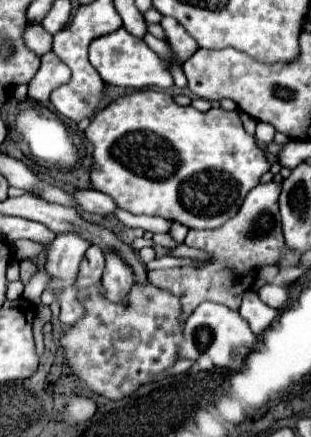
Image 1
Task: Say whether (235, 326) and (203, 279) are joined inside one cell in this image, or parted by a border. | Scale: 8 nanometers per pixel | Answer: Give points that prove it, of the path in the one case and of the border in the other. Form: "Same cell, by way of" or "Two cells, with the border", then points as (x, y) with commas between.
Two cells, with the border (184, 321), (187, 321), (187, 318), (195, 311), (197, 306), (206, 301), (224, 304), (231, 310), (239, 311)

